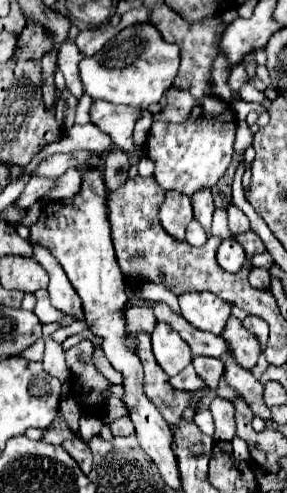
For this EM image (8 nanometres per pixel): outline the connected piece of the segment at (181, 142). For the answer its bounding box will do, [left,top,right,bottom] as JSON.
[147,95,235,195]

